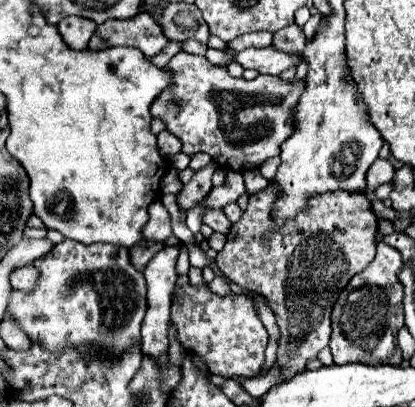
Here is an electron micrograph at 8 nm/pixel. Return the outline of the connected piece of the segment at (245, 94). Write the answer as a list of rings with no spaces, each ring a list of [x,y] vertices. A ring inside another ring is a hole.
[[[179,52],[173,56],[173,60],[167,64],[167,68],[173,72],[173,82],[167,90],[163,90],[157,100],[151,106],[151,114],[155,118],[161,118],[169,132],[173,132],[183,142],[183,152],[193,156],[197,152],[209,154],[219,168],[231,168],[235,172],[245,172],[259,168],[267,158],[279,156],[281,144],[295,132],[295,110],[299,96],[305,90],[305,80],[281,80],[257,76],[255,80],[245,78],[233,78],[227,68],[211,64],[205,56]]]

